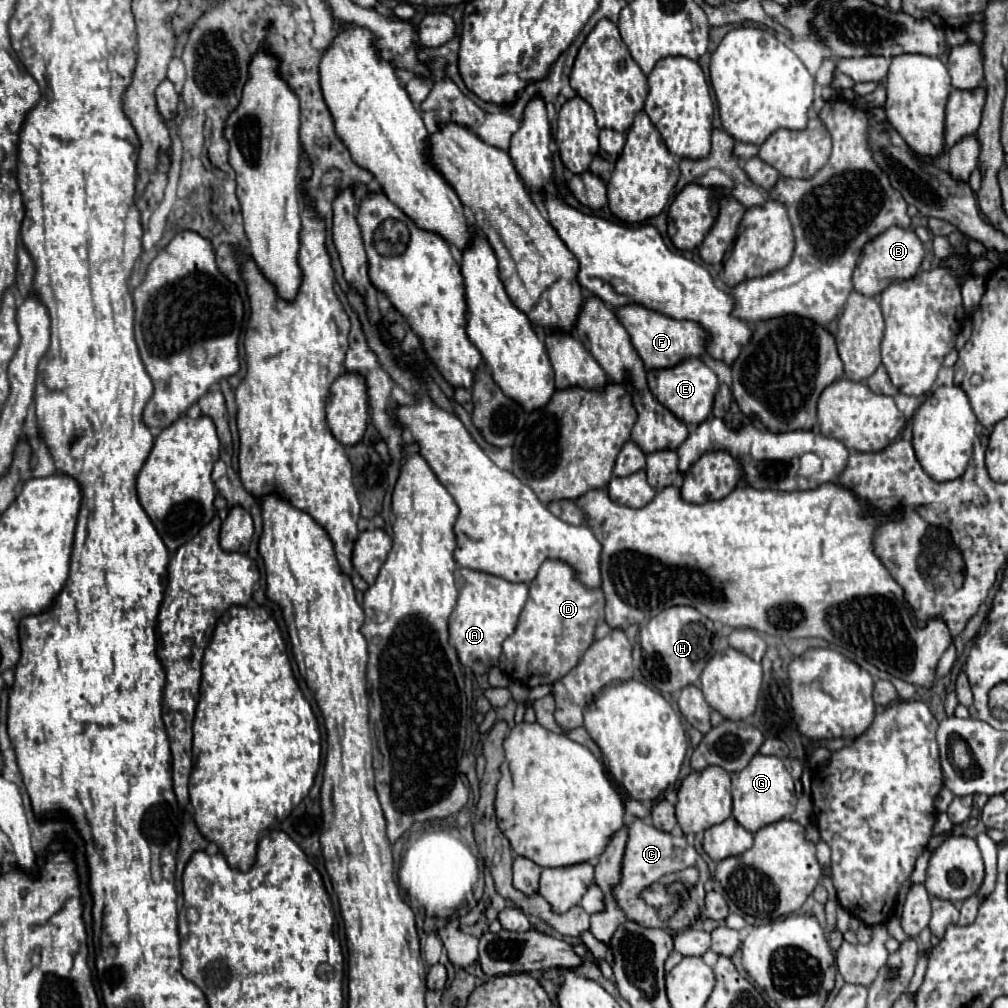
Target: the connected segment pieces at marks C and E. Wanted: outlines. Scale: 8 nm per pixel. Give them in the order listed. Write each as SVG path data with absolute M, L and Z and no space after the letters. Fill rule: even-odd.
M635 820L629 826L629 840L627 840L627 848L625 848L625 858L623 858L623 870L621 870L621 884L619 888L615 888L615 896L619 906L627 912L629 920L641 922L647 928L685 928L687 924L691 924L691 912L681 912L681 916L673 916L669 920L661 920L657 910L647 906L641 898L639 892L643 888L647 888L651 882L659 880L665 874L683 870L683 868L697 868L699 870L699 880L707 880L709 878L709 870L705 860L695 852L695 848L691 844L687 844L687 840L683 836L673 836L669 832L657 830L655 826L651 826L645 820Z
M685 358L675 368L667 370L649 370L647 382L651 394L685 424L701 424L711 416L713 396L719 388L719 382L715 372L701 358Z

